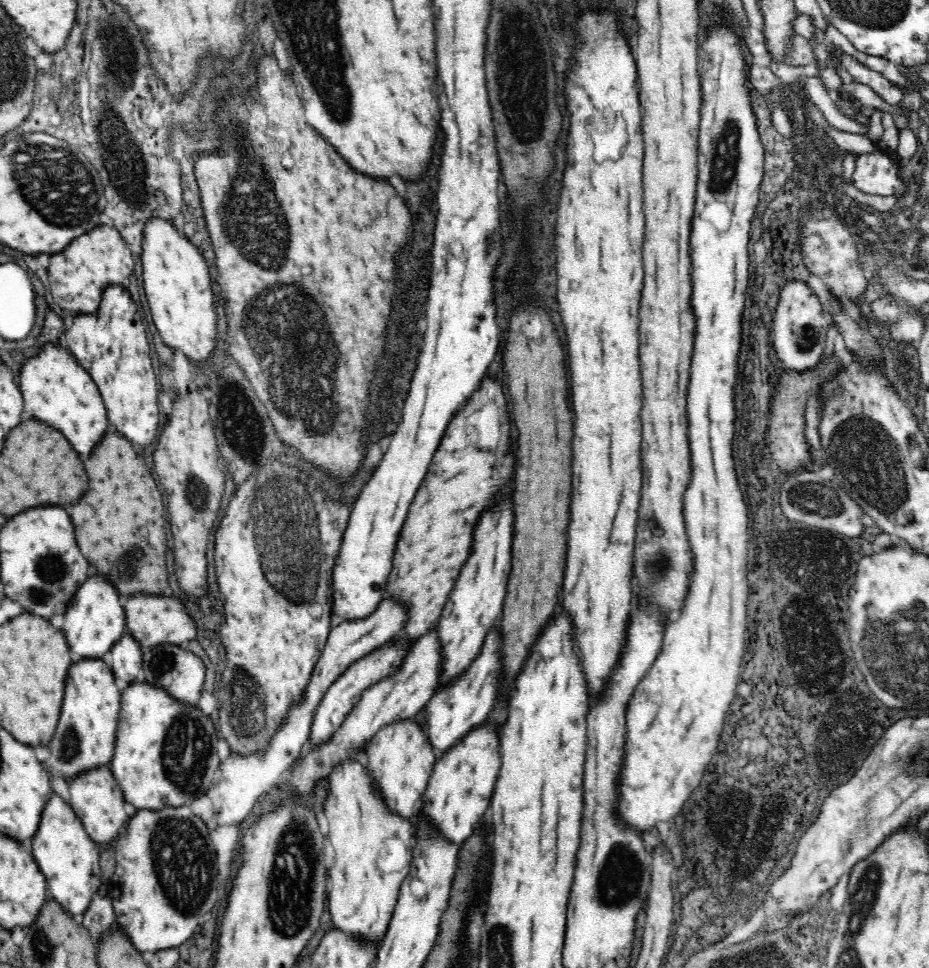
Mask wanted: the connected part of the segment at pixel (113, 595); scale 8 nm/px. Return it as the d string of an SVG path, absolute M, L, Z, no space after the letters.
M92 576L78 588L76 598L70 601L70 608L64 614L64 636L70 644L70 650L82 658L102 658L124 634L124 610L118 598L116 588L102 576Z

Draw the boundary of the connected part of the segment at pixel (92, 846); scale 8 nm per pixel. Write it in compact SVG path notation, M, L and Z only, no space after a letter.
M56 793L46 802L42 822L32 839L32 856L46 882L51 886L50 894L56 899L62 909L71 916L82 915L89 907L94 893L100 886L100 853L103 847L94 843L86 832L82 821L74 810Z

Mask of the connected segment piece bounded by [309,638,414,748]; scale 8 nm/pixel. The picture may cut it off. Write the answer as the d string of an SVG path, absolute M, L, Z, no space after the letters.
M398 638L398 640L390 640L384 642L382 646L374 649L370 654L356 660L346 668L344 672L336 680L334 684L326 690L326 694L320 700L316 712L313 716L313 723L310 729L310 746L318 746L322 742L326 742L342 726L342 722L349 715L353 706L360 700L362 693L376 684L379 680L389 677L402 664L405 659L405 654L409 651L414 640L405 640L405 638Z

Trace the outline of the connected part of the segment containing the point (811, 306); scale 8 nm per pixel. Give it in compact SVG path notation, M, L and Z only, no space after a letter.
M792 281L781 288L776 306L776 316L772 319L770 338L772 338L771 345L777 358L785 369L792 368L798 372L816 367L826 346L828 329L829 326L818 296L811 291L806 283Z

